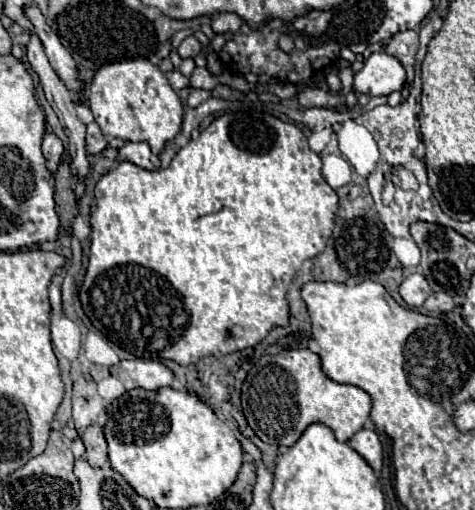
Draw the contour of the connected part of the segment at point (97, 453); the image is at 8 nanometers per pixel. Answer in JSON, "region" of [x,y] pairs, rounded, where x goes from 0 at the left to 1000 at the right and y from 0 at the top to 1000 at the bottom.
{"region":[[[185,837],[181,849],[173,853],[177,876],[181,876],[181,892],[177,900],[185,900],[185,908],[194,908],[194,916],[223,916],[227,912],[227,888],[223,888],[223,865],[219,865],[219,849],[215,837]]]}

